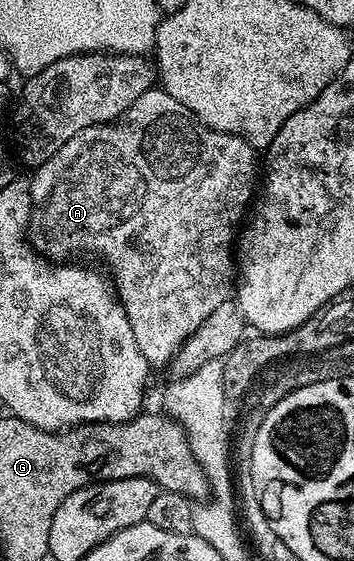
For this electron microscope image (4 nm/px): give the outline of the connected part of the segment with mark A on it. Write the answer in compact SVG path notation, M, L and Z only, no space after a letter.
M154 86L139 94L139 98L131 102L131 106L121 119L112 120L110 124L96 124L87 130L77 132L75 138L67 141L52 158L36 168L32 176L31 204L34 209L41 208L41 228L45 231L44 255L50 261L65 262L76 257L73 256L76 252L94 252L109 263L108 271L111 273L121 308L125 312L127 322L131 322L131 330L135 330L137 345L149 365L168 365L183 346L183 342L187 342L187 338L195 334L195 330L199 330L199 326L203 326L207 318L211 318L211 310L215 310L224 300L234 295L235 233L254 199L255 189L259 184L258 153L243 138L208 128L202 120L197 119L196 114L187 110L187 106L183 106L183 102L175 102L175 98L171 98L171 94L167 94L164 88Z

